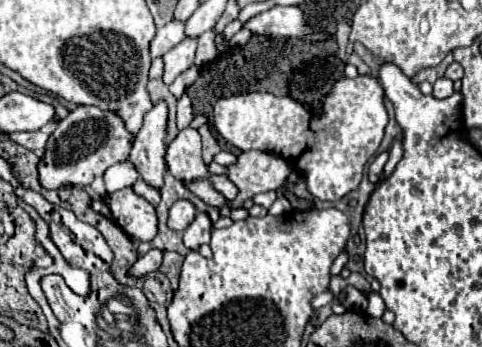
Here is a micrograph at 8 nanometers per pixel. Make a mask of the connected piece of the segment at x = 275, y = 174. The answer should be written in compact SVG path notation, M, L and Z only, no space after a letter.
M248 150L238 156L238 164L228 168L228 178L238 186L240 194L232 202L232 208L242 206L246 200L260 192L278 190L292 172L292 166L268 152Z

